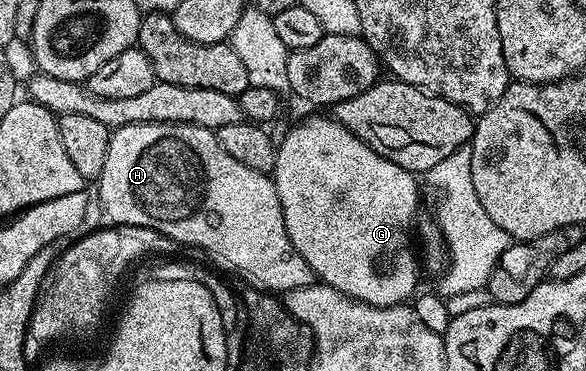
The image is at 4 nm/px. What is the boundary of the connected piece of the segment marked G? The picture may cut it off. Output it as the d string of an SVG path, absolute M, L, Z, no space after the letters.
M328 116L328 118L308 118L305 122L298 123L284 139L279 139L276 147L276 167L270 174L276 183L278 200L282 204L286 232L294 244L298 256L302 256L302 260L306 260L306 264L310 264L310 268L315 272L319 281L330 288L338 288L338 292L351 298L357 298L359 302L366 302L371 306L398 306L407 303L417 293L416 281L419 280L420 274L422 275L422 270L418 265L417 251L414 249L414 223L417 221L416 209L420 206L420 190L416 187L417 175L413 174L411 170L402 168L398 164L394 164L394 160L374 152L374 148L370 148L366 142L358 140L358 136L354 136L354 132L347 130L341 122L336 121L335 117Z

